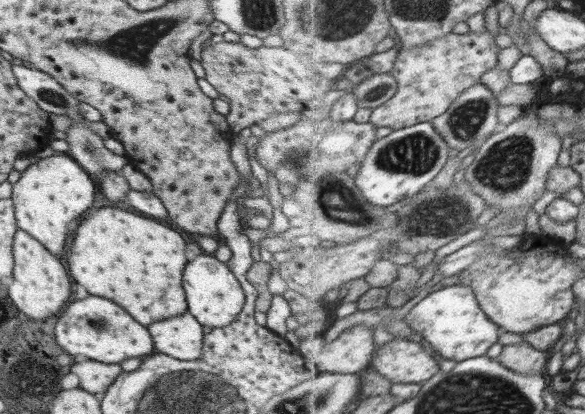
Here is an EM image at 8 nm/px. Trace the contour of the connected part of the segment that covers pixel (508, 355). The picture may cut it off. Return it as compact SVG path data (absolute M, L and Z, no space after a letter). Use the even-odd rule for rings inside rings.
M528 342L503 346L499 360L510 369L524 375L542 373L545 375L550 352L540 351Z

